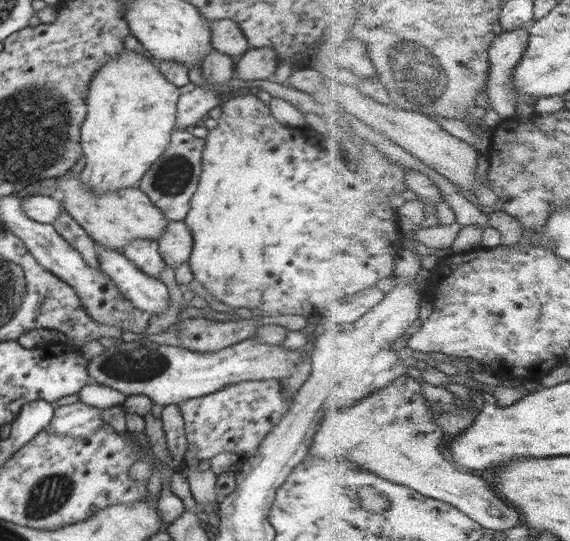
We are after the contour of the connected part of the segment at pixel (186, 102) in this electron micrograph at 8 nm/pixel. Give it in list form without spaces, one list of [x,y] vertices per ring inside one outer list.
[[[199,85],[190,92],[181,93],[175,114],[175,129],[190,130],[219,104],[214,88]]]

